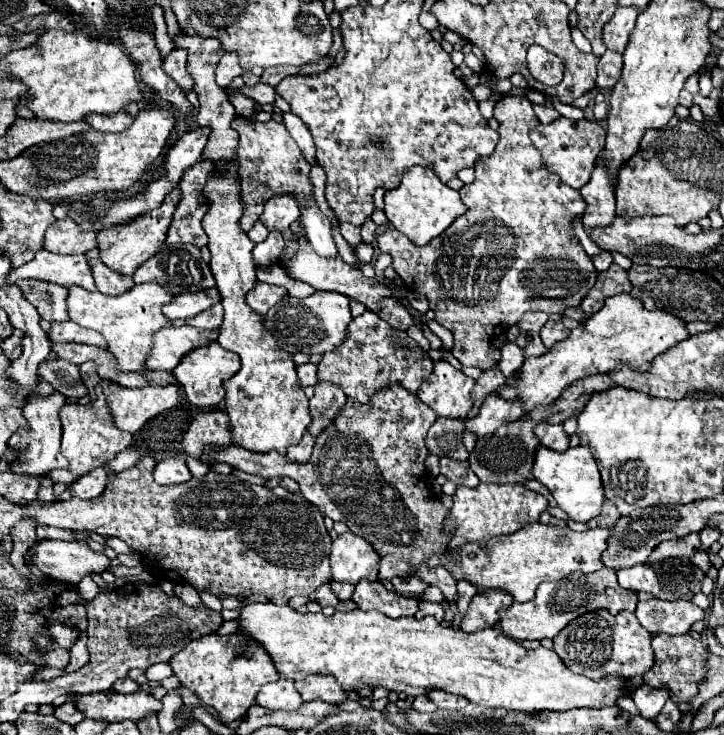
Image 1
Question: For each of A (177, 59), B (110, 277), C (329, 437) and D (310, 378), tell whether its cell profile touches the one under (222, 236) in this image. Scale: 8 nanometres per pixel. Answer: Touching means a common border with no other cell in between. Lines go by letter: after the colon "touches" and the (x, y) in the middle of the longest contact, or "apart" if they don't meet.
A: touches (186, 65)
B: apart
C: touches (259, 452)
D: touches (298, 377)

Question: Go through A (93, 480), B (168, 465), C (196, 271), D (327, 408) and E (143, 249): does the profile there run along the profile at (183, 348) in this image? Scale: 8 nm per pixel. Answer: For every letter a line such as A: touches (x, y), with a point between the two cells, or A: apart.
A: apart
B: apart
C: apart
D: apart
E: apart

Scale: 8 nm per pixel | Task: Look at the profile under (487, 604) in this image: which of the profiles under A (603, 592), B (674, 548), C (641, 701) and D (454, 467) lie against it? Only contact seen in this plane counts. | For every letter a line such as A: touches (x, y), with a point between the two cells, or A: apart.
A: touches (502, 611)
B: apart
C: apart
D: apart

